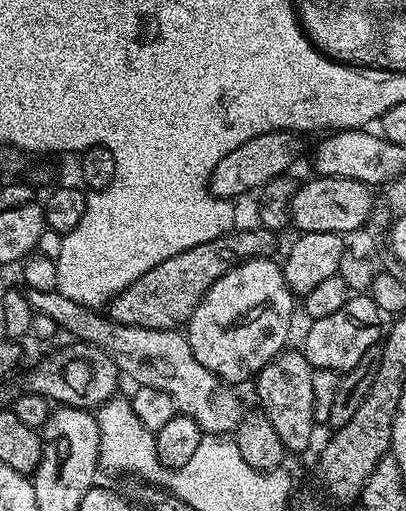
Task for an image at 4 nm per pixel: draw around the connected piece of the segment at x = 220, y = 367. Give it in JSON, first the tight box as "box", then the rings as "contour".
{"box":[186,257,294,383],"contour":[[[255,257],[253,261],[243,261],[234,267],[218,283],[206,291],[202,303],[188,320],[186,336],[190,343],[190,351],[194,351],[194,359],[206,367],[206,371],[214,371],[222,380],[229,383],[236,381],[251,382],[262,367],[266,367],[289,344],[288,328],[292,325],[292,300],[294,294],[288,288],[283,268],[276,265],[268,257]]]}

